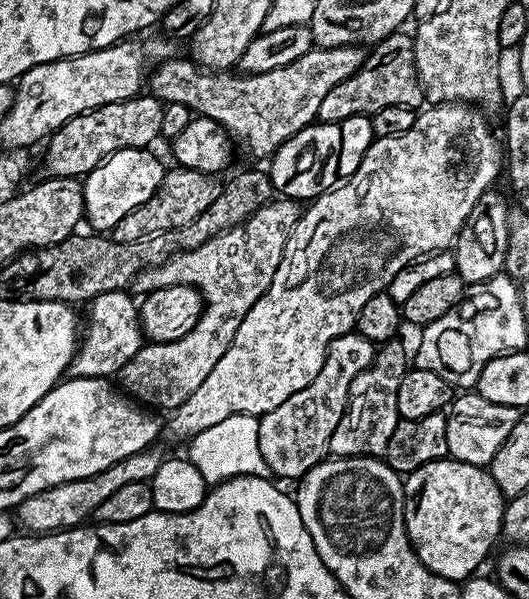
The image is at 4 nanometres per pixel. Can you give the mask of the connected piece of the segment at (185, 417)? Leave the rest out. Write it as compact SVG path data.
M437 103L428 106L416 114L413 125L409 125L409 129L405 129L405 133L393 137L375 138L369 145L361 165L357 165L357 173L344 179L338 187L331 188L325 194L319 195L306 204L305 210L300 214L298 221L295 222L289 233L289 241L285 245L281 265L277 265L277 273L273 273L273 281L269 285L269 289L265 289L265 293L257 301L257 305L253 305L253 309L249 309L249 313L245 313L241 326L237 329L237 337L233 337L229 349L225 349L224 355L221 356L221 361L217 361L217 365L213 365L209 377L205 377L205 381L201 381L201 385L194 391L193 397L189 397L189 401L185 401L170 412L171 431L177 438L187 441L192 435L217 425L217 421L225 421L225 417L234 415L258 417L277 409L277 405L282 405L284 401L289 401L289 397L293 397L293 393L305 389L305 385L309 385L309 381L313 381L313 377L317 377L317 373L321 373L329 345L334 339L348 334L356 326L358 315L368 299L375 294L386 292L389 281L393 281L393 277L397 277L397 273L401 273L401 269L405 269L405 265L414 263L415 260L422 259L436 251L448 250L454 244L463 224L471 218L473 205L477 205L477 201L486 191L492 190L494 183L491 182L495 179L495 170L498 167L500 170L501 167L501 147L500 144L499 147L495 144L494 137L487 132L486 118L488 119L488 116L480 108L470 103Z

